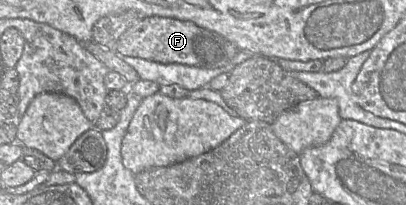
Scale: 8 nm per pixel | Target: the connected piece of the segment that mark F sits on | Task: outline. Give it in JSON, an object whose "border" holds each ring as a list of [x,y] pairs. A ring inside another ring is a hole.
{"border":[[[151,16],[140,19],[119,38],[115,52],[163,64],[179,63],[205,69],[226,66],[239,52],[238,47],[221,35],[191,21]]]}

